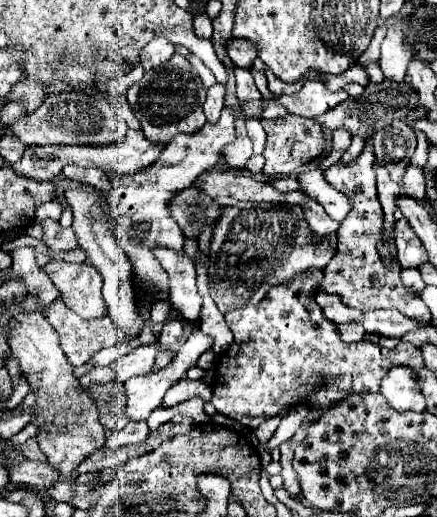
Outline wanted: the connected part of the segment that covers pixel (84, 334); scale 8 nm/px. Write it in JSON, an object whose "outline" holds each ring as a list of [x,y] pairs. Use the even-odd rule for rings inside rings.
{"outline":[[[27,294],[25,300],[23,300],[23,304],[21,304],[21,308],[23,308],[25,312],[41,312],[41,314],[47,318],[47,322],[57,330],[57,334],[59,334],[59,338],[61,338],[61,350],[65,352],[67,360],[69,360],[73,366],[81,366],[81,364],[85,364],[95,352],[99,352],[99,350],[103,350],[103,348],[115,346],[117,342],[125,340],[125,336],[127,336],[127,338],[133,336],[131,332],[119,332],[117,326],[113,326],[113,318],[111,318],[109,314],[105,314],[105,316],[101,316],[101,318],[95,318],[95,320],[85,320],[85,318],[77,316],[71,308],[67,308],[61,300],[55,300],[55,302],[51,302],[51,304],[41,304],[33,294]]]}

